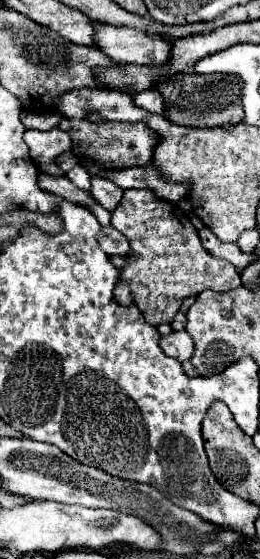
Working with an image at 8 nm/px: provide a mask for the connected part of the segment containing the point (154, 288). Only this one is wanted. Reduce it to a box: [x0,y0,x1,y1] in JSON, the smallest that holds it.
[111,190,241,326]

